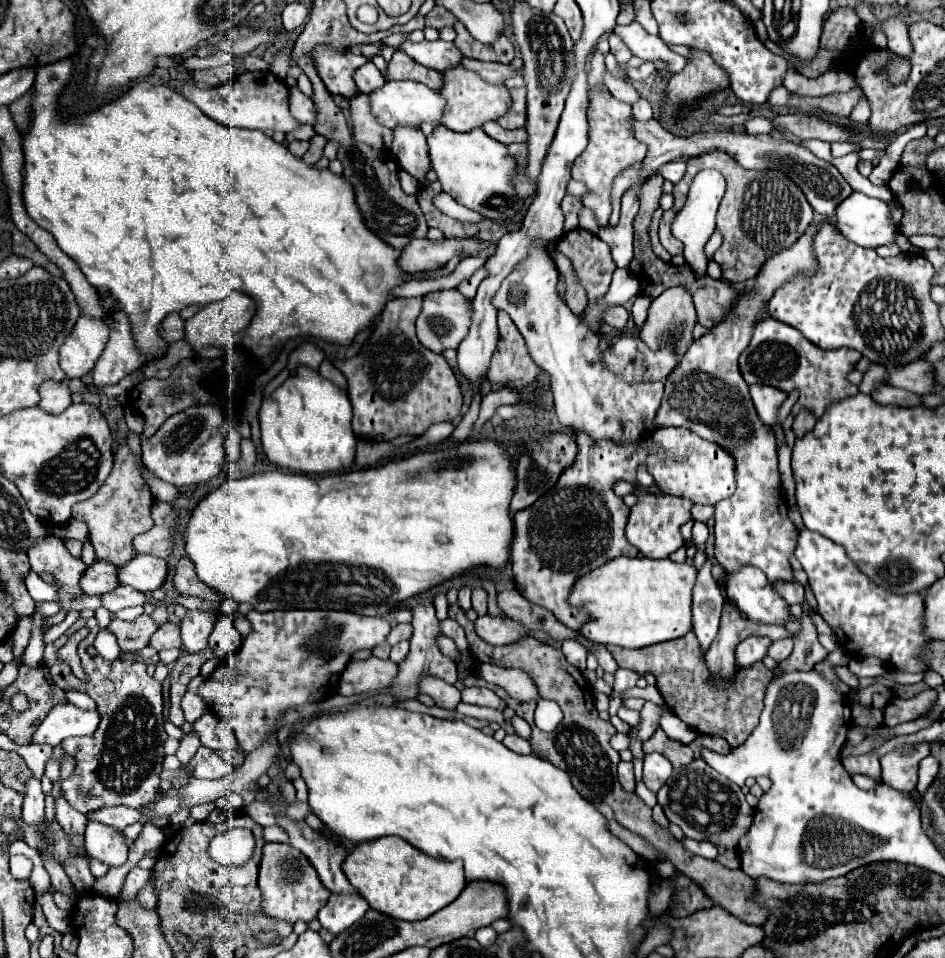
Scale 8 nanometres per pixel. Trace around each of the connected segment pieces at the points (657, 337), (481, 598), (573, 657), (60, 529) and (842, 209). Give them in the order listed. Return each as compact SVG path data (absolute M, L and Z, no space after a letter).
M686 286L668 288L658 298L652 300L640 336L642 340L646 340L646 344L650 344L650 348L658 348L658 344L662 344L662 340L666 338L666 332L678 324L684 324L686 330L682 336L676 336L674 346L678 348L678 356L684 356L692 340L692 328L696 324L692 294Z
M476 588L476 590L472 592L472 610L476 610L478 616L484 616L484 614L486 614L486 600L488 600L486 590Z
M565 640L561 642L561 650L568 662L578 668L581 672L586 669L587 650L576 640Z
M70 520L68 524L62 524L62 526L56 526L54 528L54 534L64 538L64 540L80 540L80 542L86 542L88 540L88 530L86 530L86 524L78 522L78 520Z
M854 192L836 208L838 230L854 244L878 248L894 242L898 226L890 222L890 208L878 198Z

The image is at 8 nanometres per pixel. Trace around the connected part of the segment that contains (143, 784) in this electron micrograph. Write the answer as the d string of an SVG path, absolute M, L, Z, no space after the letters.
M86 620L72 624L72 628L68 628L56 642L46 644L44 650L44 664L50 670L52 682L56 686L62 686L62 690L78 690L90 694L102 718L94 734L82 736L80 740L74 740L74 744L62 744L62 748L66 752L72 752L76 758L76 770L60 784L62 794L68 804L82 814L118 804L142 808L160 790L164 742L168 738L162 726L162 686L154 680L154 676L146 672L144 662L130 660L108 662L108 670L100 662L98 676L90 676L88 682L78 680L72 674L70 666L58 658L58 650L80 626L86 626Z

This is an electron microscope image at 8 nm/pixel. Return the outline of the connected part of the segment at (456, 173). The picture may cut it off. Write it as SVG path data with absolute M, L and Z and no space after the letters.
M438 126L428 138L428 146L432 168L442 182L442 190L458 204L480 212L486 220L492 222L512 220L520 214L520 210L524 210L526 200L522 198L522 202L518 202L514 190L514 172L518 172L516 160L508 154L508 148L502 142L490 138L482 128L460 134Z

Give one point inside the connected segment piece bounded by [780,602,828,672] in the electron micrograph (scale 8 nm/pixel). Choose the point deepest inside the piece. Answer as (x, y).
(808, 651)

